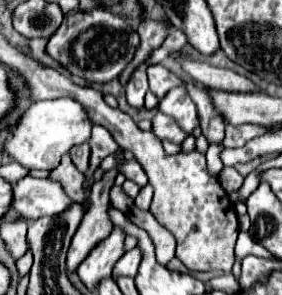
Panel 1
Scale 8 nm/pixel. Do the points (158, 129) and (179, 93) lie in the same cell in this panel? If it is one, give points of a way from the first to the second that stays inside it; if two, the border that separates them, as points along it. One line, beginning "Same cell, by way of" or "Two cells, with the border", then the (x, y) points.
Two cells, with the border (158, 110), (164, 113), (164, 115), (167, 115), (168, 117), (175, 119), (177, 126), (184, 133), (187, 133), (187, 135)

